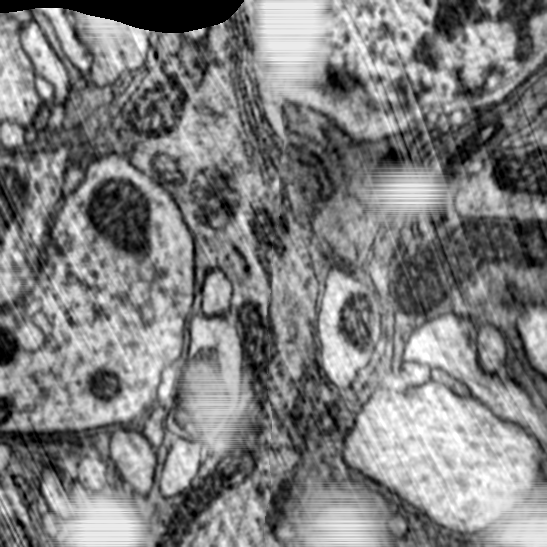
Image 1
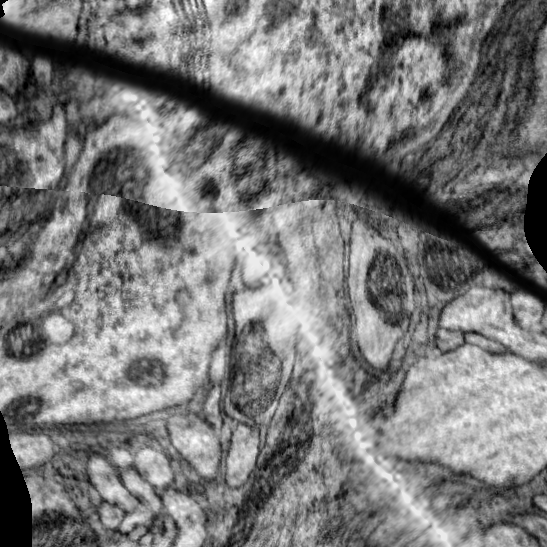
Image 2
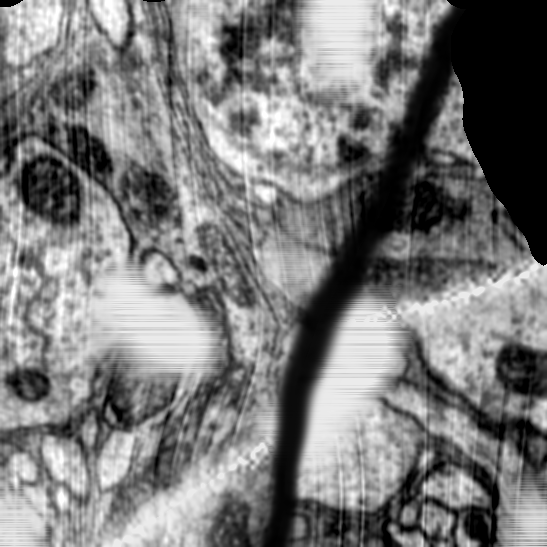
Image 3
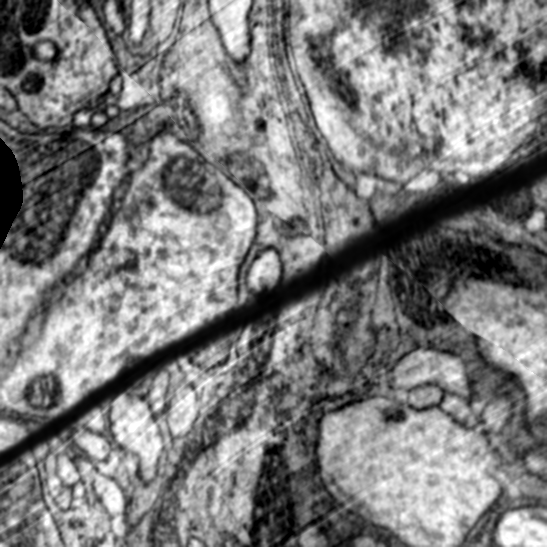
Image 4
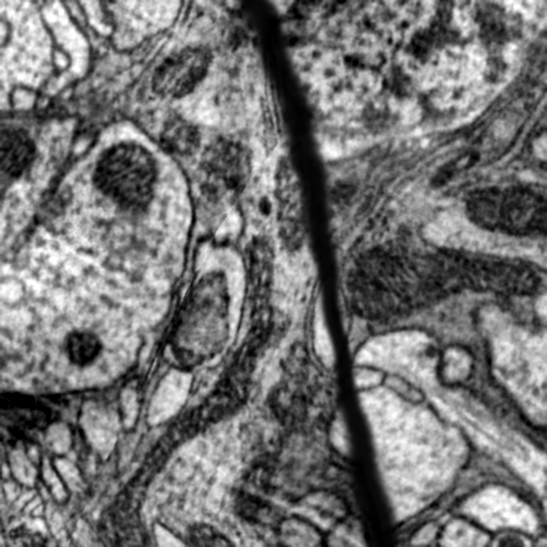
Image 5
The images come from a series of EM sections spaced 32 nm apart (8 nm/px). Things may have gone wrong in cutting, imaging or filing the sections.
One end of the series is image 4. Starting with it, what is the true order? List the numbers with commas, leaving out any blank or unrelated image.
4, 3, 5, 1, 2

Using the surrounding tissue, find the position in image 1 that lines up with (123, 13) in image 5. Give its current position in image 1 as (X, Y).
(97, 46)

